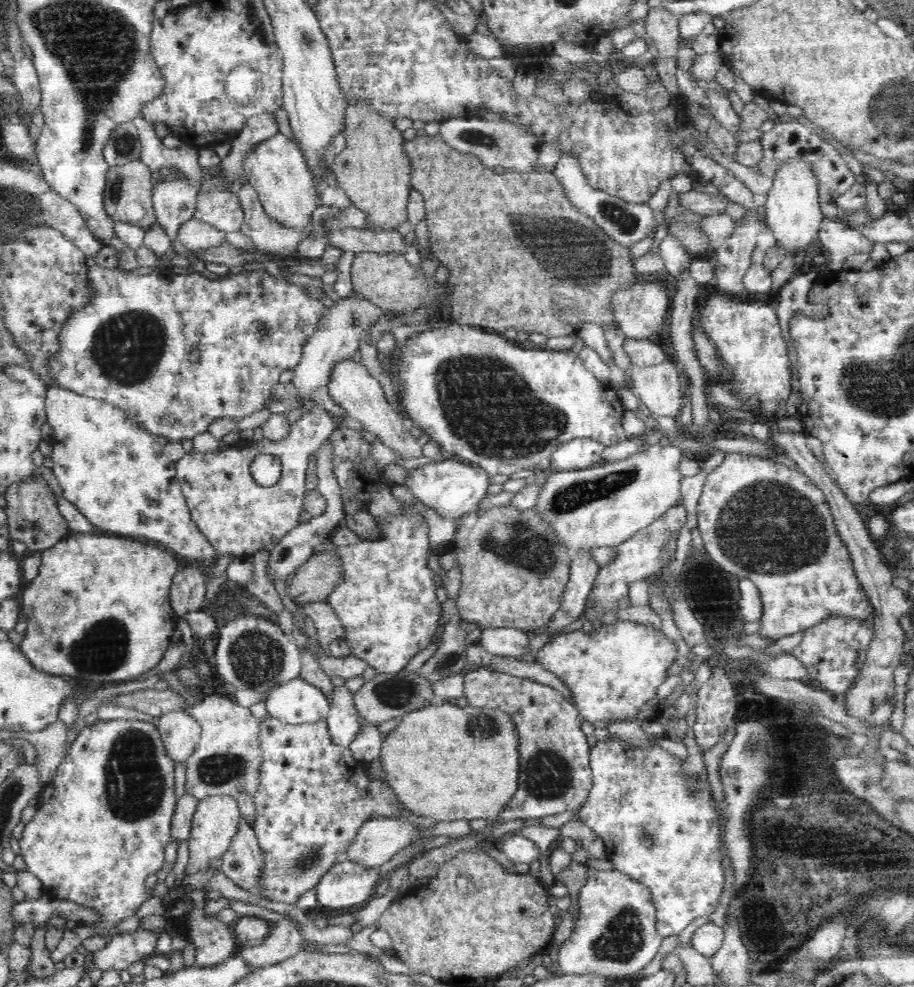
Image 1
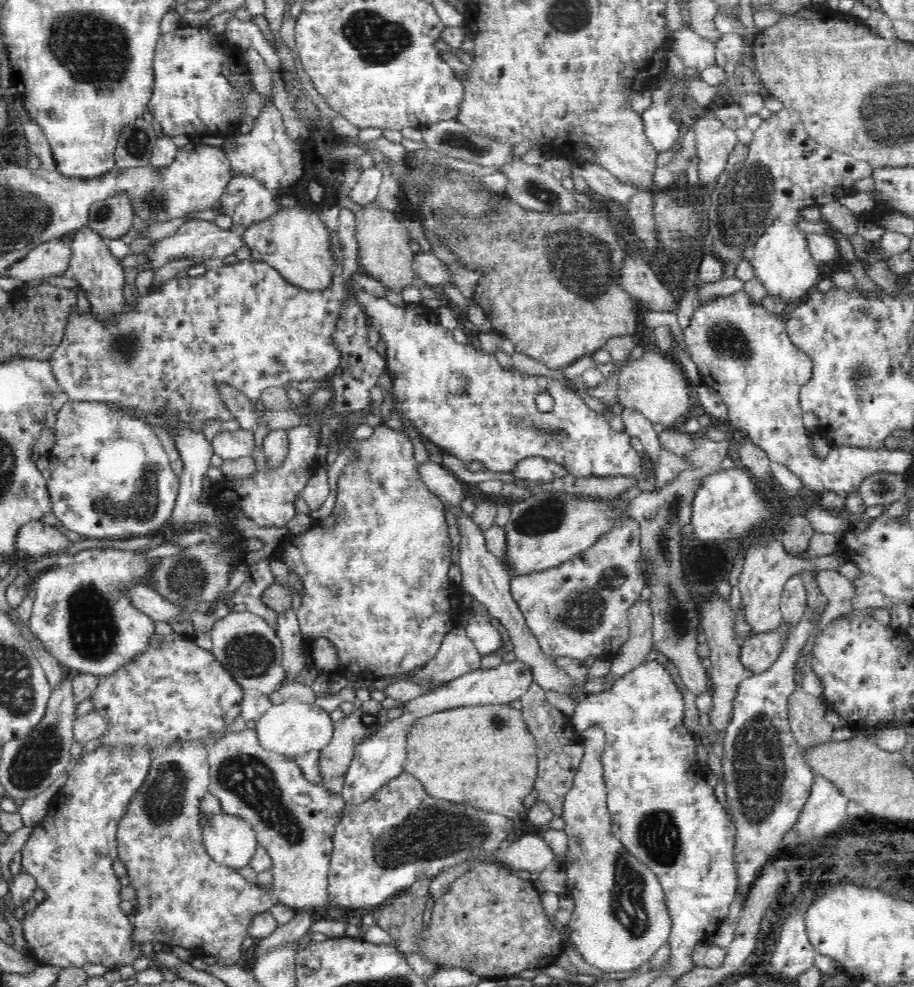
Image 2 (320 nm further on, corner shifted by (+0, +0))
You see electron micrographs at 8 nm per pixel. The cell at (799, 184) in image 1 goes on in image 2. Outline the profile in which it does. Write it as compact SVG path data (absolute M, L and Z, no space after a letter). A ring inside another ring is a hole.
M776 217L756 241L755 256L750 261L755 276L766 285L767 292L774 297L782 297L788 305L801 302L805 294L820 280L820 264L812 257L812 251L808 248L807 233L798 225L798 221L782 222Z

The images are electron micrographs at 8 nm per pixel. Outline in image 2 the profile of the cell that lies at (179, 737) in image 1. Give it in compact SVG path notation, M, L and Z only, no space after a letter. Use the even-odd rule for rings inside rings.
M186 740L186 742L178 741L168 745L160 754L156 755L152 760L150 772L147 779L144 780L142 788L136 794L132 804L128 806L126 816L120 820L118 824L118 856L120 861L126 866L130 883L136 887L136 899L138 904L134 911L134 932L137 944L148 942L155 947L168 945L171 947L179 946L186 950L192 951L195 956L207 956L216 958L216 963L222 967L235 966L242 960L242 942L249 937L248 927L252 919L258 914L268 911L272 905L277 904L277 899L274 895L266 893L258 888L254 883L247 881L237 869L215 863L212 858L205 852L204 845L201 844L201 813L199 804L201 798L208 794L209 785L209 760L207 747L208 742L203 740Z

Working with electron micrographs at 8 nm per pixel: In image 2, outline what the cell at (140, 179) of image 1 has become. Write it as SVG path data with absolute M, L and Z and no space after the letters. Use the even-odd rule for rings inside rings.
M118 191L90 208L88 225L107 240L125 235L134 225L134 203L124 191Z

